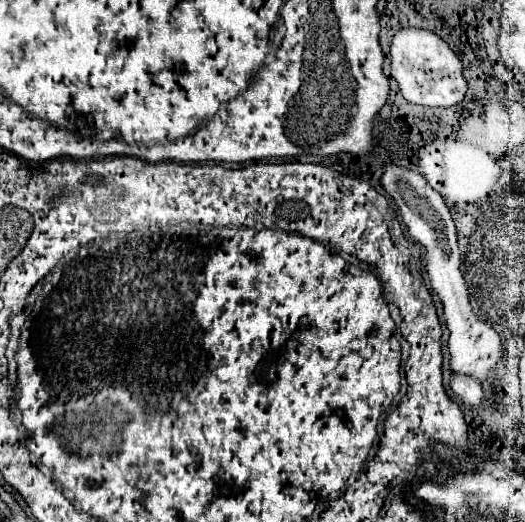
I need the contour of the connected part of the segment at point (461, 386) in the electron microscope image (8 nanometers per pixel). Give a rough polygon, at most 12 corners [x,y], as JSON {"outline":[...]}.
{"outline":[[453,373],[449,387],[467,405],[481,405],[483,391],[475,377]]}

